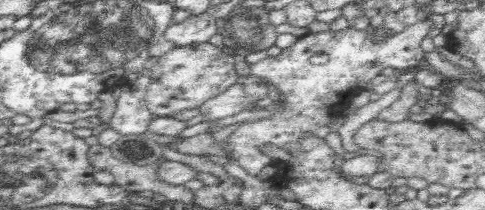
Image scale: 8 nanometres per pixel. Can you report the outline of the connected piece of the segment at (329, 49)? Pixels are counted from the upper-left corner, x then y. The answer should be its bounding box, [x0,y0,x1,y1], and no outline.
[218,20,434,177]

